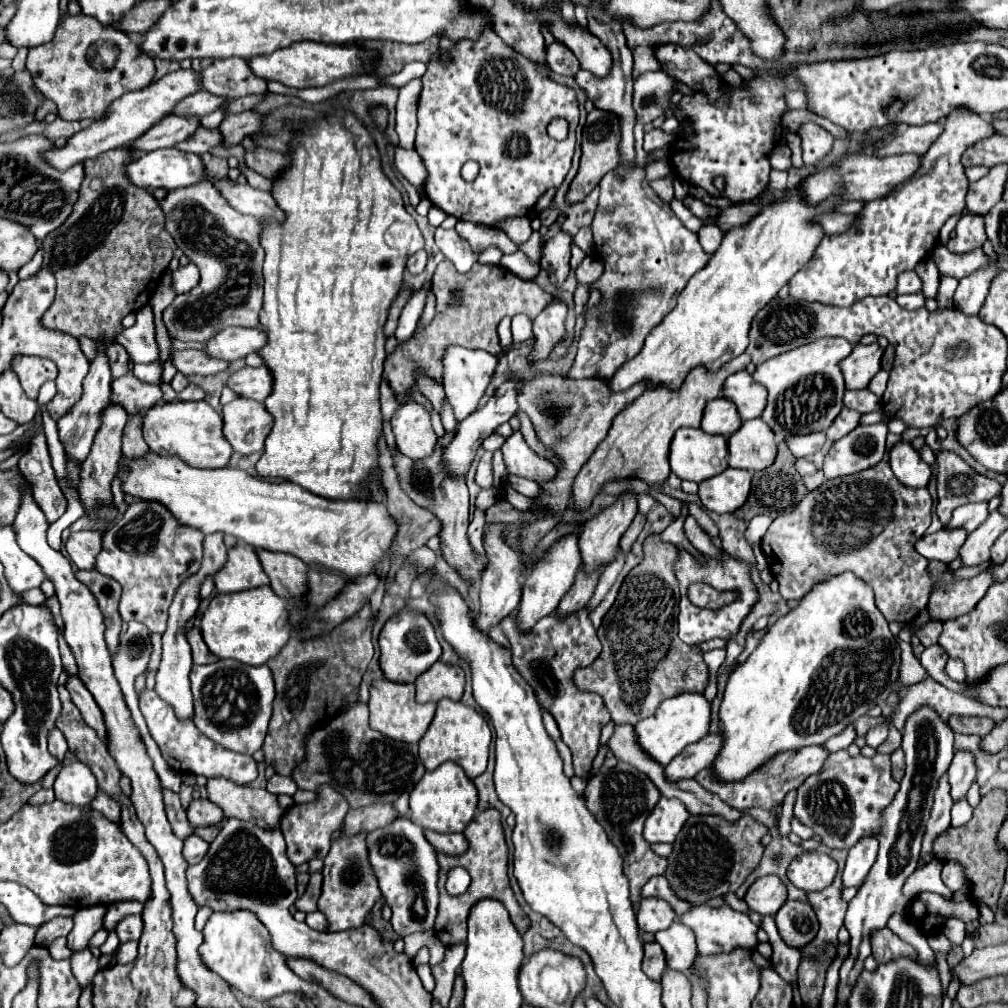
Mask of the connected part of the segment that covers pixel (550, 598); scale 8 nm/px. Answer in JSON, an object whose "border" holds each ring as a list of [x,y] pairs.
{"border":[[[579,528],[575,530],[575,534],[569,534],[565,538],[561,538],[545,558],[541,558],[533,570],[529,572],[529,576],[523,582],[523,596],[521,596],[521,604],[515,616],[515,624],[521,632],[529,634],[531,628],[543,618],[549,616],[551,612],[555,612],[555,608],[559,606],[561,598],[567,594],[567,588],[571,588],[575,574],[579,570],[579,546],[575,544],[575,536],[579,534]]]}

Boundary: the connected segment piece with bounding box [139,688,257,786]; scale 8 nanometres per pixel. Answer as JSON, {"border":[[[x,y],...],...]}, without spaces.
{"border":[[[143,690],[139,696],[139,708],[145,716],[147,728],[151,732],[151,738],[157,742],[165,762],[175,770],[175,772],[191,772],[197,776],[205,776],[205,778],[227,778],[239,786],[245,786],[249,782],[253,782],[257,778],[257,762],[251,756],[245,754],[235,754],[219,744],[215,744],[213,740],[209,740],[207,736],[203,736],[199,732],[199,728],[195,726],[193,718],[189,720],[181,720],[175,716],[175,710],[159,698],[159,694],[155,690]]]}

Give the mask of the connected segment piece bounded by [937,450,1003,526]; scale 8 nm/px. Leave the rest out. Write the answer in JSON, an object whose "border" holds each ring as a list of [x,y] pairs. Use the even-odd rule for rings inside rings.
{"border":[[[941,450],[937,454],[937,516],[947,524],[951,512],[957,506],[991,500],[993,496],[1001,494],[1001,484],[987,476],[977,474],[961,456]]]}

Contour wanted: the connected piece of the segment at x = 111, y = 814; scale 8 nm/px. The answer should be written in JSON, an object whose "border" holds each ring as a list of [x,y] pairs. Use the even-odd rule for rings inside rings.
{"border":[[[103,790],[97,792],[97,796],[91,802],[91,808],[95,808],[103,816],[107,816],[109,820],[115,820],[119,824],[119,804],[115,804],[115,800],[111,796],[107,796]]]}

